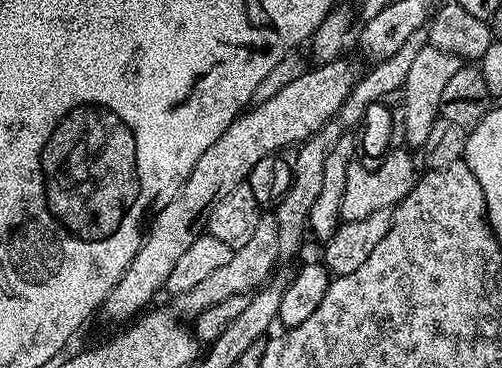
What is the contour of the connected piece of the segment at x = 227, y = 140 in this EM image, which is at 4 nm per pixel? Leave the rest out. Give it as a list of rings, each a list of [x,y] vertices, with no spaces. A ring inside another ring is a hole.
[[[344,60],[326,62],[315,68],[317,70],[309,69],[298,76],[294,84],[286,84],[278,96],[270,96],[270,100],[257,102],[245,109],[239,118],[233,120],[230,128],[226,128],[226,132],[222,132],[222,136],[218,136],[218,140],[214,140],[214,144],[210,144],[210,148],[198,156],[198,164],[194,164],[194,172],[190,172],[178,196],[155,211],[144,243],[138,248],[130,268],[126,268],[122,280],[118,280],[118,284],[106,296],[102,314],[110,321],[127,323],[149,305],[147,302],[159,290],[167,287],[168,277],[170,272],[174,272],[178,259],[185,254],[186,248],[190,248],[190,244],[194,244],[196,238],[205,233],[210,212],[218,208],[220,201],[226,200],[234,188],[245,185],[248,174],[258,160],[268,154],[284,152],[287,146],[295,147],[307,141],[336,117],[358,79],[358,71],[347,66]]]

